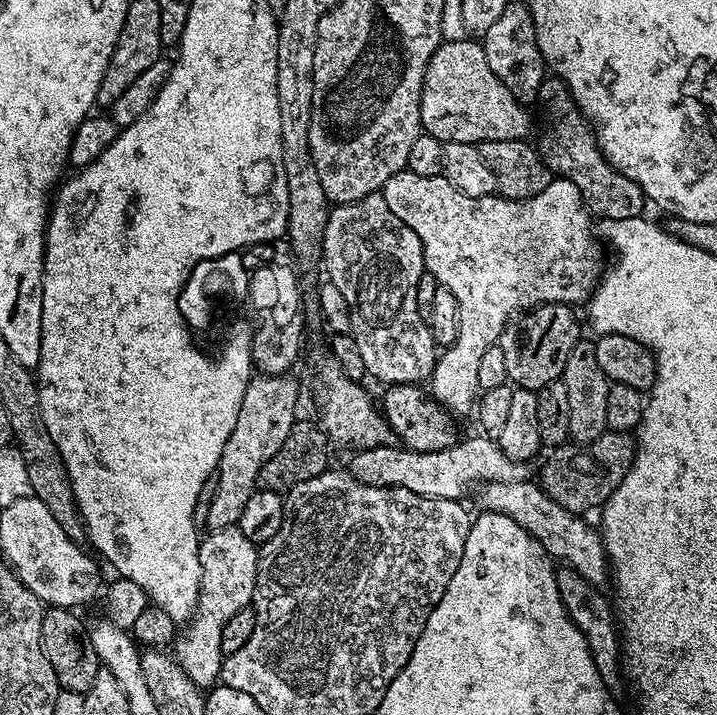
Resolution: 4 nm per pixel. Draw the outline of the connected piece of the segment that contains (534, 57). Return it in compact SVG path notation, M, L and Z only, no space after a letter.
M509 2L506 10L502 10L502 18L498 18L498 22L490 26L490 30L483 32L482 43L486 62L490 62L490 70L498 74L506 90L510 90L510 94L514 94L518 101L531 101L546 78L546 65L544 57L540 55L536 27L528 7L523 2Z

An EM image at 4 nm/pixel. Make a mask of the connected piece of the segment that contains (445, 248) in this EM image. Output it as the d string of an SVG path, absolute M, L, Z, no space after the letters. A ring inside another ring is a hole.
M405 170L391 176L382 191L386 206L390 206L390 210L398 214L398 218L402 218L402 222L406 222L414 234L418 234L424 251L425 269L434 276L439 287L449 288L454 298L458 298L458 338L449 348L443 349L438 358L444 361L444 368L448 368L448 372L452 372L452 368L460 368L460 376L468 376L468 384L480 388L478 365L482 363L486 350L490 350L490 346L499 341L504 329L517 313L541 304L576 306L579 300L587 301L597 287L596 271L600 268L600 260L592 245L592 224L588 221L590 216L574 182L553 178L546 190L534 198L507 200L499 194L468 196L456 189L444 175L422 178L422 174ZM524 232L536 232L540 248L528 248L528 244L524 244ZM524 260L548 260L548 292L540 292L540 296L524 296L524 288L516 288L516 276L524 272ZM508 276L512 276L512 288L504 284Z

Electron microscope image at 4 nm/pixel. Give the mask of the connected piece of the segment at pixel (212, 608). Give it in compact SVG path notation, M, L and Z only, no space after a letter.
M240 527L223 528L217 532L208 532L200 541L200 593L196 599L194 615L187 621L183 629L183 636L192 636L196 640L196 634L204 636L208 628L212 628L219 635L221 628L226 624L230 617L233 617L238 610L249 607L252 602L252 595L256 589L256 558L258 555L257 545L242 534Z

